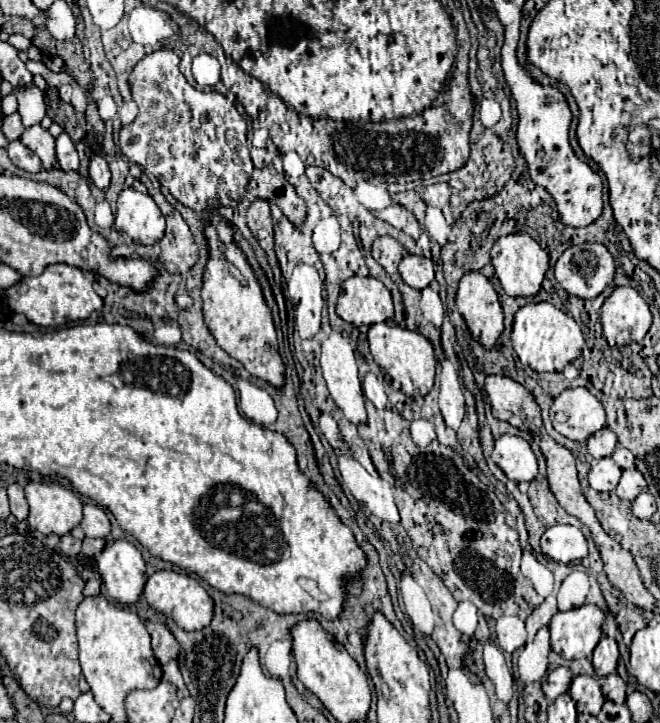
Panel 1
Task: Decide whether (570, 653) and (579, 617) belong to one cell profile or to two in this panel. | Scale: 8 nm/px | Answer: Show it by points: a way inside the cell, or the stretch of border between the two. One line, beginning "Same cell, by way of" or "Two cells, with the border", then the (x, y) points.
Same cell, by way of (570, 633)

